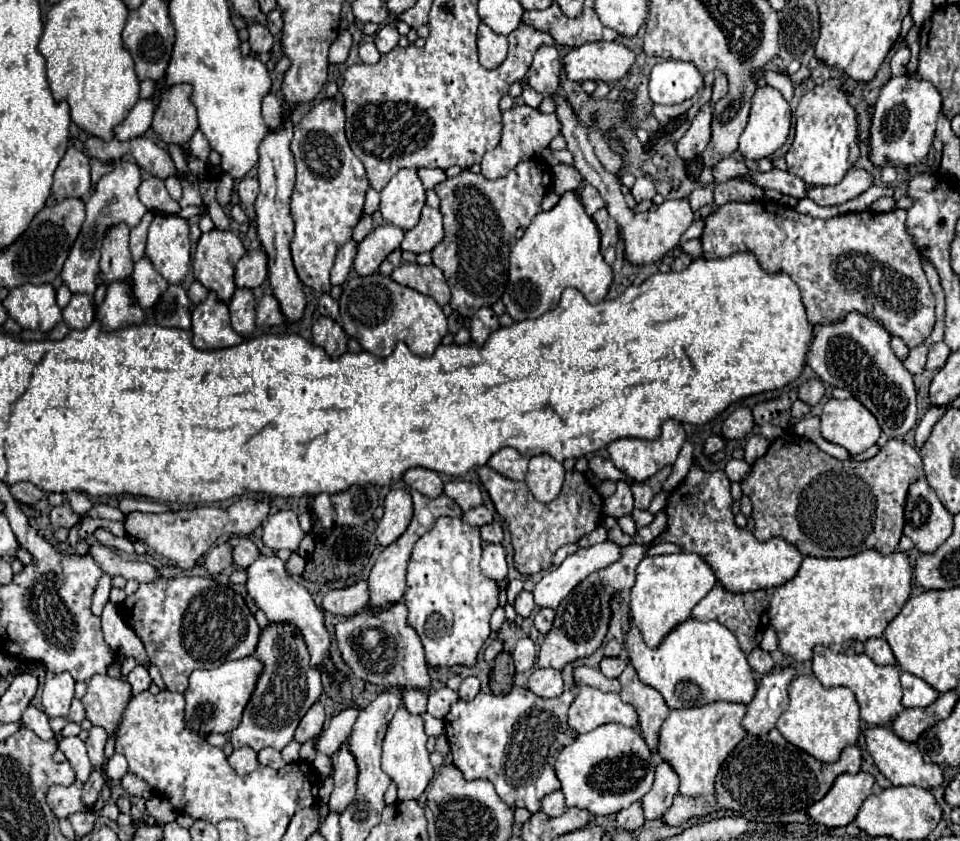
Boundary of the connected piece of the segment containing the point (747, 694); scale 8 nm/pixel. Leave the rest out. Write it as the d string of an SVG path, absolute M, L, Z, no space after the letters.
M687 620L669 632L669 636L665 636L661 646L655 650L647 648L641 632L629 624L625 646L629 650L631 664L639 674L639 680L659 690L669 708L693 708L717 700L749 704L755 698L757 684L753 670L747 664L747 656L741 652L733 632L715 620Z

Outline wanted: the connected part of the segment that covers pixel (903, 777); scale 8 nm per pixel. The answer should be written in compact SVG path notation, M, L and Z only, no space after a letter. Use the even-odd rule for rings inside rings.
M871 726L863 730L867 752L875 760L877 768L887 776L887 780L893 786L921 786L921 788L935 788L943 782L943 770L937 764L927 764L921 760L921 752L915 744L903 742L901 738L895 736L893 730L885 726Z

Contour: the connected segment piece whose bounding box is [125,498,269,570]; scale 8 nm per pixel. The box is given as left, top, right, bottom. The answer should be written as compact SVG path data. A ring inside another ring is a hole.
M253 498L237 500L229 508L199 506L191 510L175 510L175 512L163 512L163 514L131 512L125 516L125 532L131 540L145 542L157 554L173 560L181 570L191 570L195 568L197 560L217 540L221 540L221 536L229 536L229 534L247 536L265 520L267 514L269 514L269 504L253 500Z

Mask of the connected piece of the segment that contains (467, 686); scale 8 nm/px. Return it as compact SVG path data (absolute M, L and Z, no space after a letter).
M467 676L459 688L459 698L461 700L473 700L479 692L479 680L475 676Z

